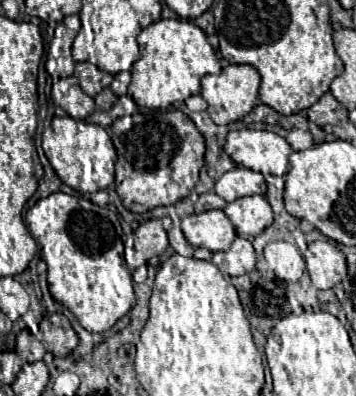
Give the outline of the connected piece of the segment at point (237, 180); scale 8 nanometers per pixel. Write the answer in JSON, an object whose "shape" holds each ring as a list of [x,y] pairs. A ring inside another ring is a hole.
{"shape":[[[241,166],[225,172],[215,184],[215,194],[219,194],[225,202],[233,202],[243,196],[265,194],[265,192],[267,192],[267,184],[263,180],[263,174]]]}

